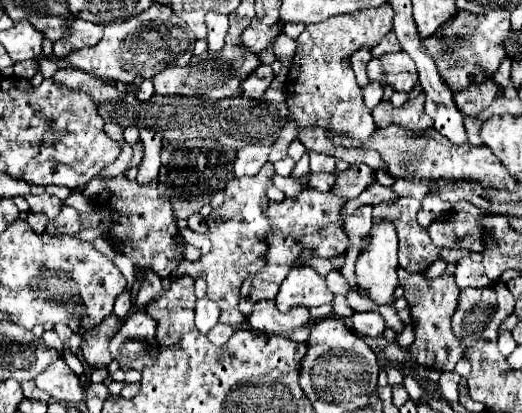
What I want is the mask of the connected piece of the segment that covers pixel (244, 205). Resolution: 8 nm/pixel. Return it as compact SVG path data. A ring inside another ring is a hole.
M270 162L264 164L264 168L254 176L254 178L238 178L226 185L226 200L222 208L214 209L205 218L205 222L210 228L210 239L212 248L206 256L202 256L196 262L184 260L170 276L170 280L176 280L176 276L190 274L192 278L204 278L208 284L208 298L214 300L222 310L226 308L236 308L240 300L240 284L244 282L248 272L256 272L262 266L262 256L264 256L264 234L266 228L270 226L270 220L266 216L266 188L272 184L270 176L274 174L274 166ZM244 218L246 224L236 224L232 226L232 232L228 230L228 224L234 224L234 220Z

